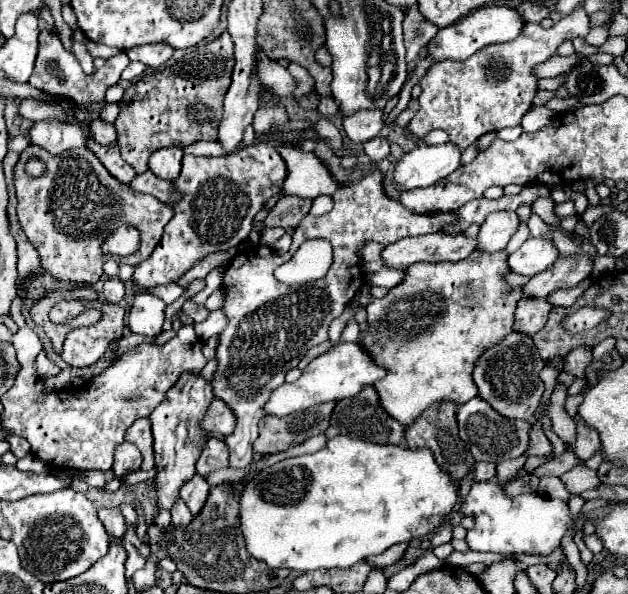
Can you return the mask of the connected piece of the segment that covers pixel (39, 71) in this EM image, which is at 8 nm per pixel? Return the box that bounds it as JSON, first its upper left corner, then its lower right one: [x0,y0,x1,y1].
[30,31,128,105]

